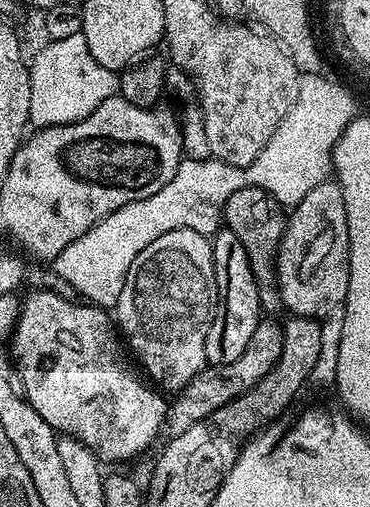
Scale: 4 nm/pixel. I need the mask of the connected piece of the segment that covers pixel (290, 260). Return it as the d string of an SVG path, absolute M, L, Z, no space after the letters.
M323 181L299 205L290 210L285 221L283 238L279 244L279 254L275 257L275 279L279 297L288 314L297 317L322 319L329 314L342 310L343 302L349 291L349 227L345 211L345 195L338 181Z

